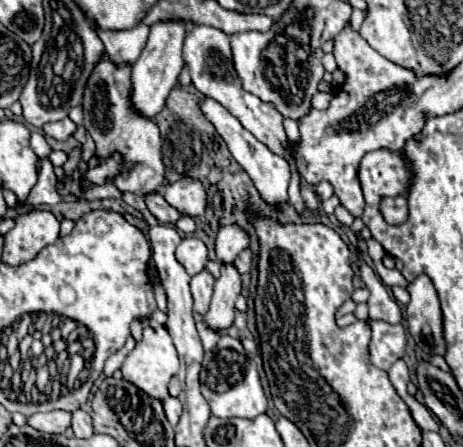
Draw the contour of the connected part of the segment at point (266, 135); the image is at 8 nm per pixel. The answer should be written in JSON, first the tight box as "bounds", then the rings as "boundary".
{"bounds":[184,25,288,155],"boundary":[[[194,25],[192,33],[184,41],[184,61],[190,67],[192,73],[192,85],[206,97],[212,97],[222,107],[226,107],[244,129],[248,129],[258,141],[262,141],[270,151],[276,155],[284,155],[284,143],[288,141],[284,127],[282,127],[282,115],[274,107],[274,103],[264,103],[260,97],[248,93],[242,89],[242,81],[234,69],[232,51],[230,51],[230,37],[208,25]]]}

